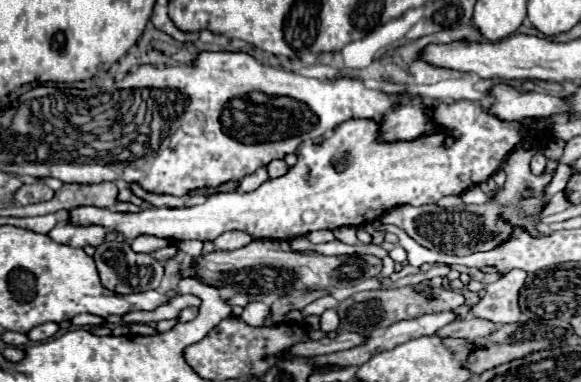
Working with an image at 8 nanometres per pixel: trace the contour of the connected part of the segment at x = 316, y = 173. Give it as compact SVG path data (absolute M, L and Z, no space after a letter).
M458 100L454 104L446 102L430 102L434 108L434 120L450 132L456 142L450 148L444 148L444 132L422 136L412 142L378 142L376 140L376 122L372 120L348 120L342 122L330 138L322 144L312 144L302 148L298 154L298 162L288 168L288 172L280 178L268 178L268 182L260 184L252 192L216 192L206 198L206 202L196 206L180 206L180 208L146 208L140 212L114 212L98 206L78 206L70 210L68 224L76 226L104 226L128 240L134 240L142 234L170 238L170 240L216 240L220 234L230 230L248 232L252 238L266 240L292 240L298 236L306 236L312 230L334 230L338 226L360 226L370 224L380 218L384 212L394 206L410 204L424 206L436 204L440 198L450 194L462 194L464 190L488 180L504 162L504 158L512 152L512 148L520 142L522 126L518 122L502 122L496 116L488 114L486 108L474 104L470 100Z

